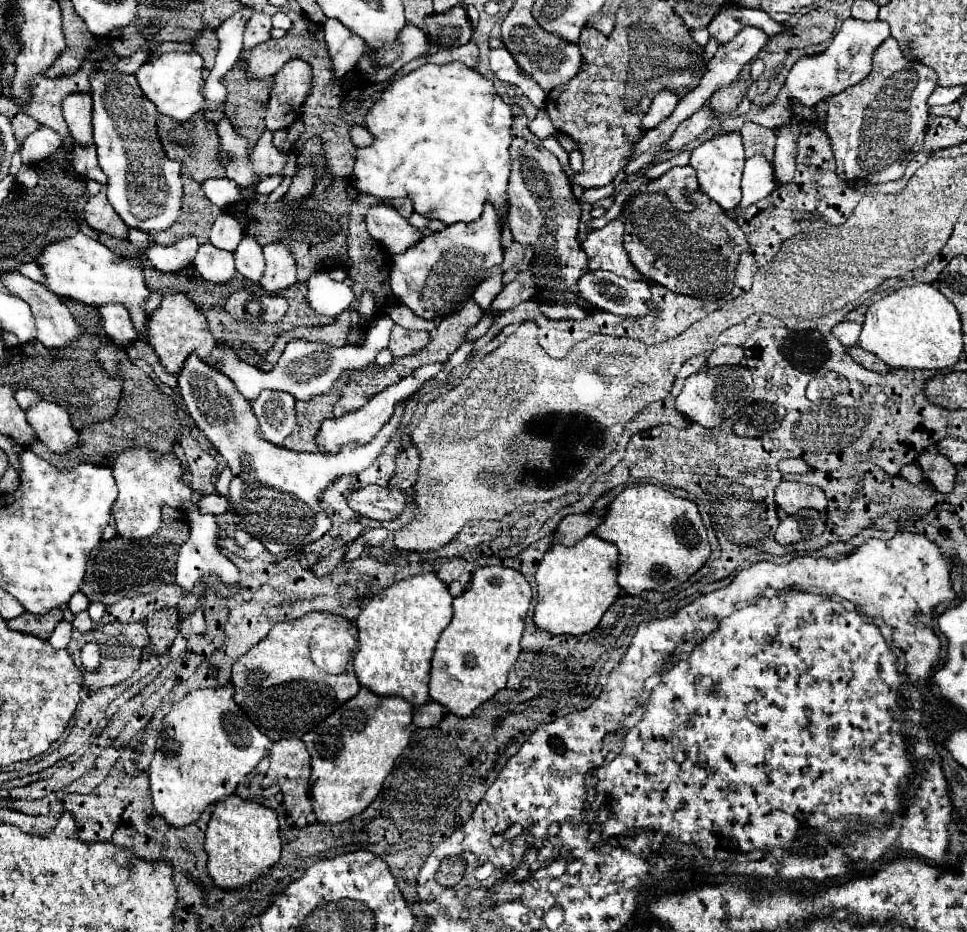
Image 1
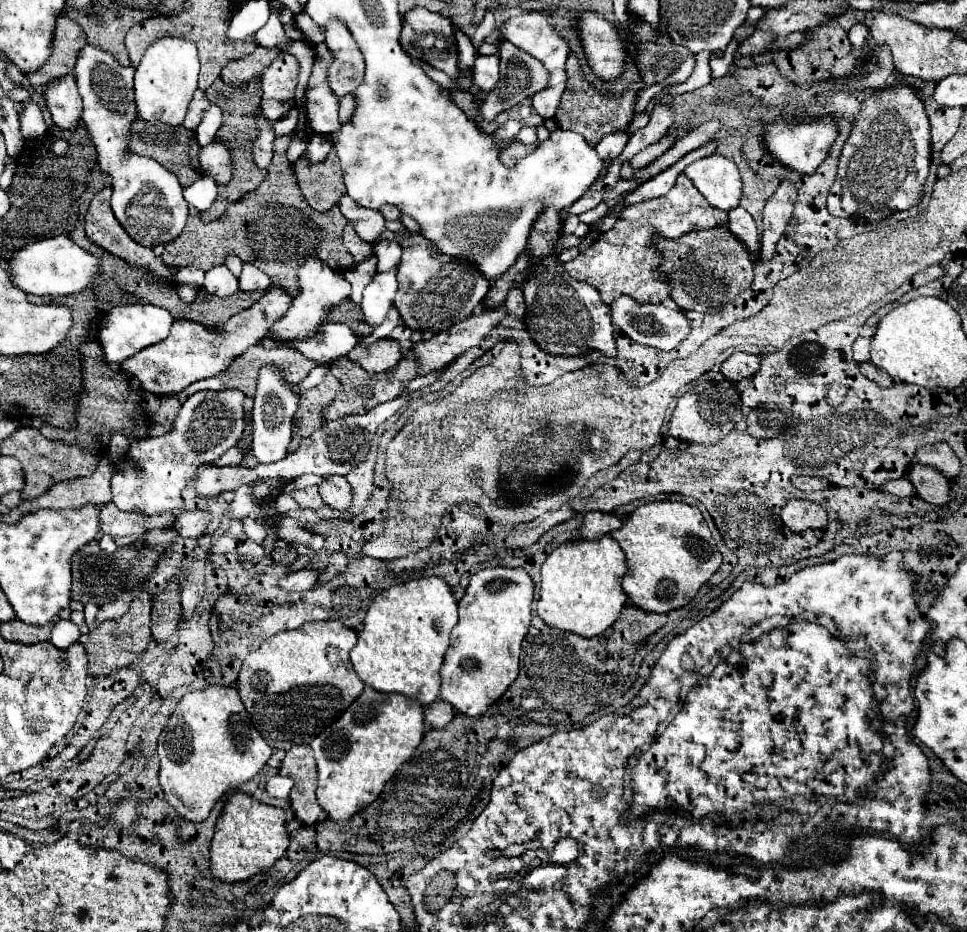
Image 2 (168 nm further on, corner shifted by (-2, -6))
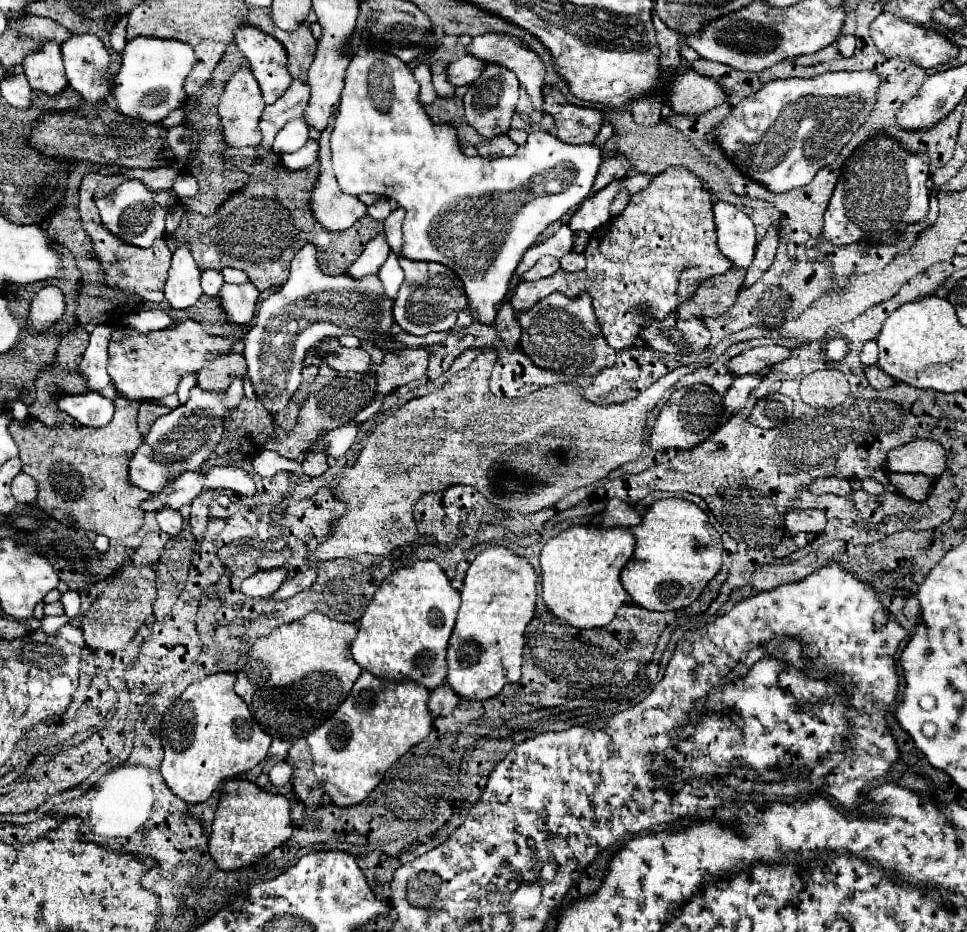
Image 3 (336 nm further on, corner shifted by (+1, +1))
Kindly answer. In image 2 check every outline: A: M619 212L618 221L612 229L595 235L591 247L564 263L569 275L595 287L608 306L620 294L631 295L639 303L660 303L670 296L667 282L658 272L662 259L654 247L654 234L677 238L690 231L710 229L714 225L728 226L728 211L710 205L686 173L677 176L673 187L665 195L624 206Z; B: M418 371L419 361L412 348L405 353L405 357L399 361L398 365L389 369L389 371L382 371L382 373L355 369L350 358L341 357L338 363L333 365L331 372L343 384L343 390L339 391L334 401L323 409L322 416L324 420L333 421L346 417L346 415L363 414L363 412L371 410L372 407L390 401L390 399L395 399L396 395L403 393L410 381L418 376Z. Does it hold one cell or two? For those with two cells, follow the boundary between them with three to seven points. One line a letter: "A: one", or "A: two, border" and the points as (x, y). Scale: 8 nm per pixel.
A: one
B: one

